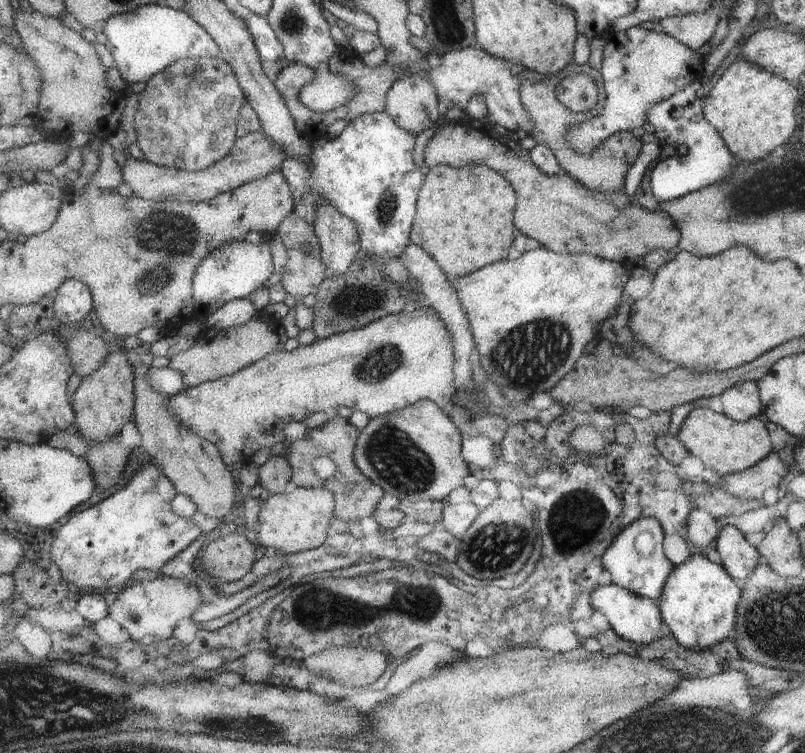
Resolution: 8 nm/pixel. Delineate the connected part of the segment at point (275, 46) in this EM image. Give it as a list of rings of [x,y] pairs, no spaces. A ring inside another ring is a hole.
[[[251,12],[245,18],[245,24],[255,40],[260,57],[262,60],[273,62],[278,61],[285,56],[285,50],[282,42],[279,40],[274,28],[271,28],[271,23],[263,16],[259,16]]]

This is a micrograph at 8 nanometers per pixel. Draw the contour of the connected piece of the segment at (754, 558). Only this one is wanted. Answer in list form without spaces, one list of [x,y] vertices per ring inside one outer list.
[[[725,525],[717,532],[715,550],[726,572],[741,582],[747,579],[747,576],[754,572],[755,566],[762,561],[757,549],[745,540],[738,528],[731,525]]]

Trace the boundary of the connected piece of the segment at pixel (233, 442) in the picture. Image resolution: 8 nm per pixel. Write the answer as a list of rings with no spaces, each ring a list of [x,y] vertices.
[[[418,302],[412,312],[385,316],[363,328],[318,339],[311,345],[299,345],[291,351],[271,352],[269,356],[231,376],[188,387],[185,392],[169,397],[169,408],[191,432],[215,444],[230,467],[231,464],[251,462],[253,454],[257,454],[261,448],[283,443],[283,432],[291,422],[302,423],[315,412],[331,416],[337,408],[346,406],[352,411],[365,412],[372,419],[429,399],[450,415],[457,392],[455,359],[454,341],[445,320],[433,306]]]

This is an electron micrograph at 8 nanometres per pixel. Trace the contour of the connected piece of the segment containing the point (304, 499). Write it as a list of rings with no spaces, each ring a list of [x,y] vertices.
[[[299,487],[292,493],[270,495],[261,502],[257,541],[268,549],[285,555],[319,548],[332,533],[331,521],[335,517],[334,493],[325,488]]]

